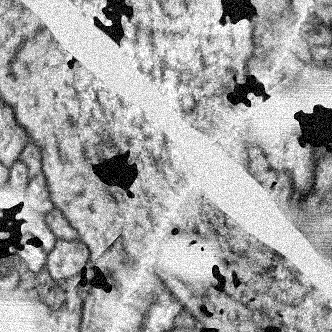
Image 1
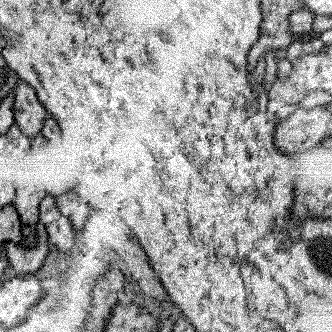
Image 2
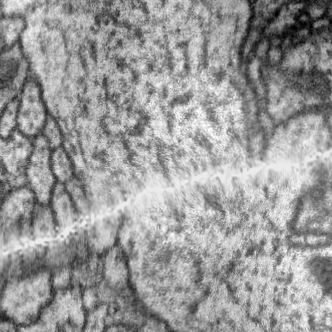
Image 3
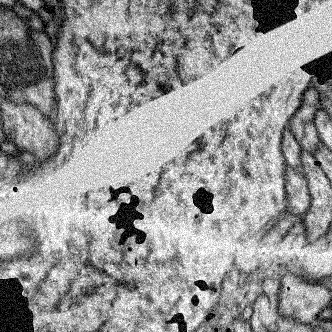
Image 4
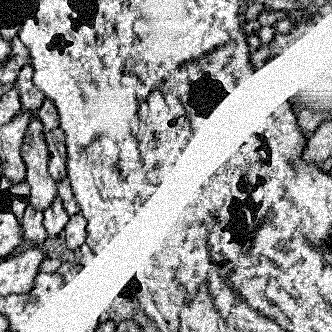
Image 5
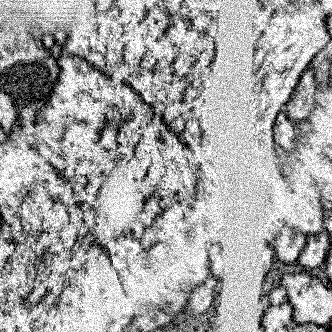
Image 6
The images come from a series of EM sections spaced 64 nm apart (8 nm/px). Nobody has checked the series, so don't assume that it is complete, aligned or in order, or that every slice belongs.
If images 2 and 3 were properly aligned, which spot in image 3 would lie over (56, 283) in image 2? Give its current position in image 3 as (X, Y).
(57, 281)

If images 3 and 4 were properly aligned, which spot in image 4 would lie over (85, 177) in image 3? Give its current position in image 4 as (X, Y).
(271, 209)

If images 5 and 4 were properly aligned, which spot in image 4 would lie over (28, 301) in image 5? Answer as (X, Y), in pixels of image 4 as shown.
(277, 327)

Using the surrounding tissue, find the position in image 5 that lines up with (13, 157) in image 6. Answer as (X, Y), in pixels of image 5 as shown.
(320, 186)

